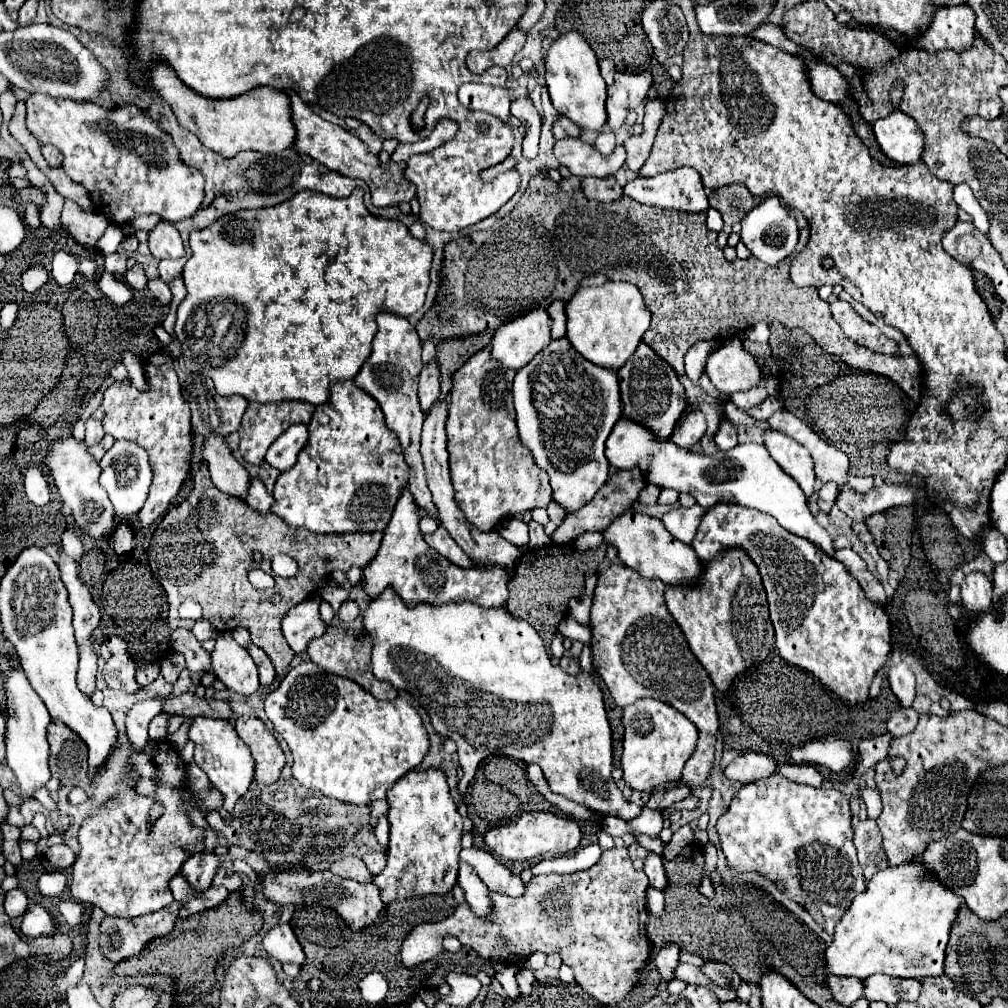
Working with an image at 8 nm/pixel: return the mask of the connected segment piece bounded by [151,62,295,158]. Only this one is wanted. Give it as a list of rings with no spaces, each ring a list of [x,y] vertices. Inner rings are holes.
[[[163,62],[151,70],[151,86],[173,108],[183,128],[191,130],[203,142],[203,146],[225,158],[233,158],[237,152],[243,150],[277,154],[293,146],[295,126],[291,122],[291,100],[285,92],[277,92],[267,86],[261,86],[235,98],[211,100],[211,98],[195,96],[193,90],[187,90],[187,86],[183,86],[183,82],[175,78],[171,66]]]

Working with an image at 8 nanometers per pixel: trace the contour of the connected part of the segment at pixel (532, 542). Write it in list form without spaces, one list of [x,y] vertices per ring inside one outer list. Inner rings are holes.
[[[535,520],[529,522],[529,548],[533,550],[539,550],[543,546],[547,546],[551,542],[551,538],[543,532],[543,526],[537,524]]]

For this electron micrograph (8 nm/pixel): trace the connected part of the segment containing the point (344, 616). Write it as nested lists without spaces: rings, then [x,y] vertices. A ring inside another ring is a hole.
[[[347,600],[347,602],[343,602],[341,604],[341,610],[339,610],[339,620],[341,622],[345,622],[345,624],[349,624],[349,622],[353,622],[355,618],[359,618],[359,606],[353,602],[353,600]]]

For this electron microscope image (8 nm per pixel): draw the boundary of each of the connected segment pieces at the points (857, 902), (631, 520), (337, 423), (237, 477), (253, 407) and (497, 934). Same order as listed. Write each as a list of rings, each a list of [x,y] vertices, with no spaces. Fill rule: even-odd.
[[[909,862],[881,870],[867,882],[867,890],[853,900],[853,904],[841,918],[839,926],[835,928],[833,942],[825,950],[825,972],[829,976],[859,980],[867,980],[877,972],[895,978],[915,980],[925,976],[939,976],[943,974],[945,946],[959,906],[963,906],[963,898],[949,892],[943,884],[939,884],[937,878],[921,864]]]
[[[631,510],[619,516],[615,522],[611,522],[611,526],[605,530],[605,538],[617,548],[621,562],[637,570],[645,578],[659,578],[665,584],[693,584],[701,574],[701,562],[693,548],[671,538],[663,522],[657,518],[637,514]]]
[[[353,380],[333,382],[329,386],[329,394],[329,400],[315,408],[313,418],[307,424],[309,440],[299,452],[297,464],[287,472],[281,472],[275,482],[275,502],[271,504],[271,512],[283,518],[289,526],[307,528],[319,534],[385,530],[397,500],[409,482],[409,466],[405,464],[399,438],[395,432],[387,430],[383,412],[375,398],[359,390]]]
[[[209,434],[203,444],[203,460],[209,466],[213,484],[225,494],[245,498],[249,490],[249,474],[241,462],[237,462],[225,444],[225,438]]]
[[[251,402],[241,422],[241,444],[243,458],[251,464],[261,464],[267,448],[293,424],[291,402],[281,404],[257,404]]]
[[[613,848],[601,854],[601,860],[583,872],[575,874],[547,874],[547,876],[533,876],[531,882],[525,886],[525,894],[519,898],[503,896],[499,892],[489,892],[491,898],[491,914],[479,918],[473,914],[467,902],[461,902],[453,916],[439,920],[439,922],[423,922],[417,924],[407,938],[403,940],[401,956],[405,966],[415,966],[419,962],[427,962],[437,956],[443,946],[443,938],[455,936],[463,946],[473,948],[485,960],[499,960],[503,964],[513,964],[521,958],[527,958],[533,952],[553,954],[559,952],[563,964],[571,966],[575,972],[577,984],[593,996],[597,1002],[604,1005],[617,1005],[625,1000],[625,996],[639,984],[639,972],[645,968],[649,960],[651,942],[647,938],[645,920],[647,920],[647,906],[645,906],[645,890],[649,882],[643,870],[635,870],[629,858],[627,848]]]

